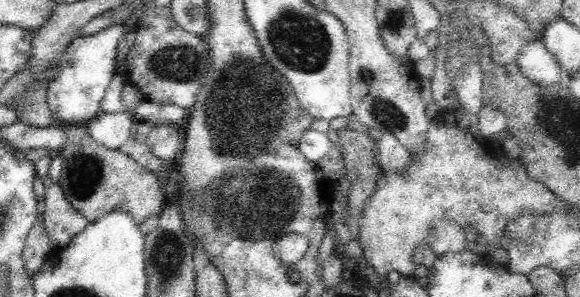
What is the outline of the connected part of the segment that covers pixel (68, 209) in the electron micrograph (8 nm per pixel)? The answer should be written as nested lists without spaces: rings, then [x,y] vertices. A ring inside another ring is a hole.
[[[59,182],[51,183],[44,195],[43,224],[54,249],[63,248],[89,223],[70,204]]]

